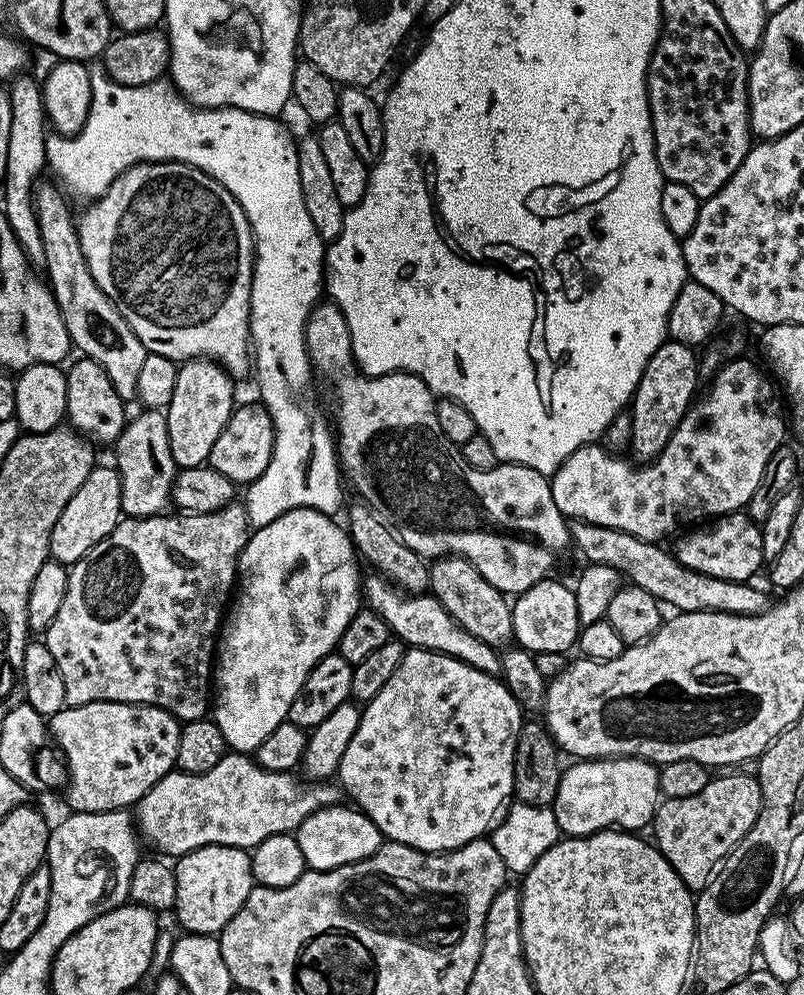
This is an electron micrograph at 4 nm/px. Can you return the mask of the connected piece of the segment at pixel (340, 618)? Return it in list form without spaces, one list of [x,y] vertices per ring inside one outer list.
[[[313,508],[290,510],[286,514],[274,518],[274,522],[255,529],[249,535],[246,546],[242,550],[238,565],[238,587],[235,589],[234,599],[227,609],[222,621],[222,627],[218,633],[218,671],[214,676],[215,683],[220,683],[220,693],[217,696],[215,693],[214,696],[214,719],[218,730],[222,730],[222,738],[226,738],[228,747],[233,753],[255,753],[256,748],[262,746],[262,742],[266,742],[266,738],[270,738],[270,734],[274,734],[276,727],[287,721],[290,706],[294,702],[298,690],[302,690],[302,686],[306,682],[310,670],[314,670],[314,666],[318,666],[318,662],[322,662],[322,658],[333,655],[337,651],[340,639],[342,638],[342,630],[346,630],[346,626],[350,626],[350,618],[354,618],[354,614],[361,611],[361,561],[358,559],[356,547],[352,545],[351,536],[348,535],[347,531],[341,525],[339,528],[335,524],[336,522],[333,517],[322,514]]]

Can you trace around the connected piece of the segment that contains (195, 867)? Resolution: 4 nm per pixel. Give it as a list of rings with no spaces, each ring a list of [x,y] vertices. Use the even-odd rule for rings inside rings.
[[[215,844],[187,852],[175,861],[174,871],[178,886],[174,915],[185,933],[216,936],[242,910],[254,887],[252,857],[245,849],[234,846]]]

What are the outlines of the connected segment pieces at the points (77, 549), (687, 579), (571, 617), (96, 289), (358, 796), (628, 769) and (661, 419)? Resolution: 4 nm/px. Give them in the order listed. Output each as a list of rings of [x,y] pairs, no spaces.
[[[112,466],[100,467],[93,467],[86,482],[82,482],[82,486],[78,486],[78,494],[74,494],[74,498],[70,498],[70,502],[66,502],[66,510],[62,510],[62,514],[58,514],[58,522],[54,522],[54,530],[50,534],[48,555],[57,564],[65,566],[76,564],[95,544],[106,540],[122,520],[120,473]]]
[[[573,520],[570,524],[570,540],[584,551],[585,561],[588,564],[602,564],[617,568],[623,577],[631,583],[636,584],[646,594],[650,594],[661,605],[672,607],[676,612],[721,612],[722,614],[738,614],[739,616],[753,616],[759,612],[764,612],[770,607],[770,599],[760,588],[755,588],[755,583],[742,580],[727,580],[726,578],[714,578],[710,574],[702,574],[682,566],[682,562],[676,560],[671,551],[668,552],[659,543],[642,538],[634,538],[634,534],[614,530],[610,526],[594,526],[584,520]]]
[[[553,578],[539,580],[515,597],[512,604],[512,635],[515,643],[526,652],[562,652],[577,643],[581,623],[575,591]]]
[[[41,183],[34,193],[42,250],[46,250],[43,267],[43,271],[48,272],[46,283],[60,307],[75,351],[78,350],[80,352],[77,353],[98,362],[98,366],[106,370],[110,382],[114,382],[114,390],[118,390],[118,398],[125,402],[135,401],[138,394],[138,374],[149,353],[146,346],[142,346],[138,334],[127,328],[126,318],[122,318],[111,298],[102,294],[98,282],[94,282],[94,274],[90,274],[90,266],[86,266],[86,258],[76,234],[74,212],[72,216],[67,202],[64,201],[65,193],[55,183],[52,184]]]
[[[409,647],[404,653],[402,662],[398,662],[398,670],[394,670],[394,674],[390,674],[390,682],[386,682],[386,686],[382,686],[382,690],[378,690],[374,699],[363,705],[358,730],[354,730],[354,738],[350,738],[350,746],[346,746],[346,754],[342,754],[338,783],[343,795],[347,799],[349,796],[368,816],[363,816],[362,813],[355,812],[352,808],[344,808],[345,806],[323,808],[310,814],[310,818],[306,818],[300,823],[294,833],[298,842],[298,850],[302,850],[305,865],[313,872],[325,872],[334,870],[338,866],[358,862],[380,849],[382,843],[380,832],[384,835],[385,841],[405,844],[414,850],[423,852],[452,852],[456,848],[466,846],[471,840],[481,839],[493,827],[498,813],[509,803],[510,797],[513,795],[516,739],[520,737],[522,723],[520,712],[522,713],[522,705],[514,698],[514,694],[507,688],[500,676],[491,676],[482,670],[474,670],[474,666],[456,660],[452,656],[444,656],[441,652],[428,652],[425,648]]]
[[[613,756],[594,760],[577,759],[560,774],[558,794],[550,806],[561,833],[565,837],[593,836],[615,826],[620,830],[644,830],[656,819],[656,809],[661,803],[660,769],[650,760],[637,756]]]
[[[665,342],[661,348],[654,350],[650,362],[646,362],[646,370],[630,401],[633,420],[630,452],[637,456],[633,456],[637,461],[653,460],[666,446],[666,442],[670,442],[674,430],[692,407],[697,395],[696,379],[701,379],[702,376],[698,367],[698,356],[692,352],[695,351],[687,344]]]

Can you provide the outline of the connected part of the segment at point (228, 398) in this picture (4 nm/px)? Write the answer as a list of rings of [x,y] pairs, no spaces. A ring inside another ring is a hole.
[[[197,358],[183,361],[178,367],[178,386],[174,386],[174,398],[170,398],[166,415],[170,434],[170,454],[177,469],[199,468],[208,464],[210,450],[218,442],[218,434],[232,416],[233,377],[229,376],[215,360]]]

